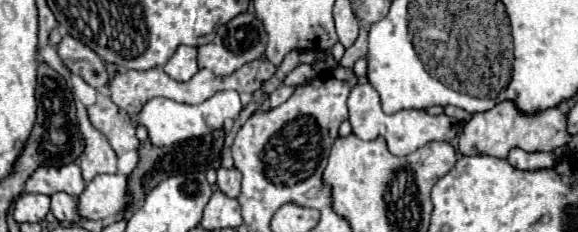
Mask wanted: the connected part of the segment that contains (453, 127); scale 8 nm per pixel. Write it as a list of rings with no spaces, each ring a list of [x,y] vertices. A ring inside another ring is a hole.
[[[358,84],[350,92],[348,110],[350,110],[352,134],[356,134],[362,140],[376,140],[382,136],[386,140],[388,150],[396,156],[406,156],[428,142],[452,142],[452,138],[456,138],[461,129],[460,122],[446,114],[430,116],[424,110],[400,110],[396,114],[384,114],[380,106],[380,96],[370,84],[364,86]]]

